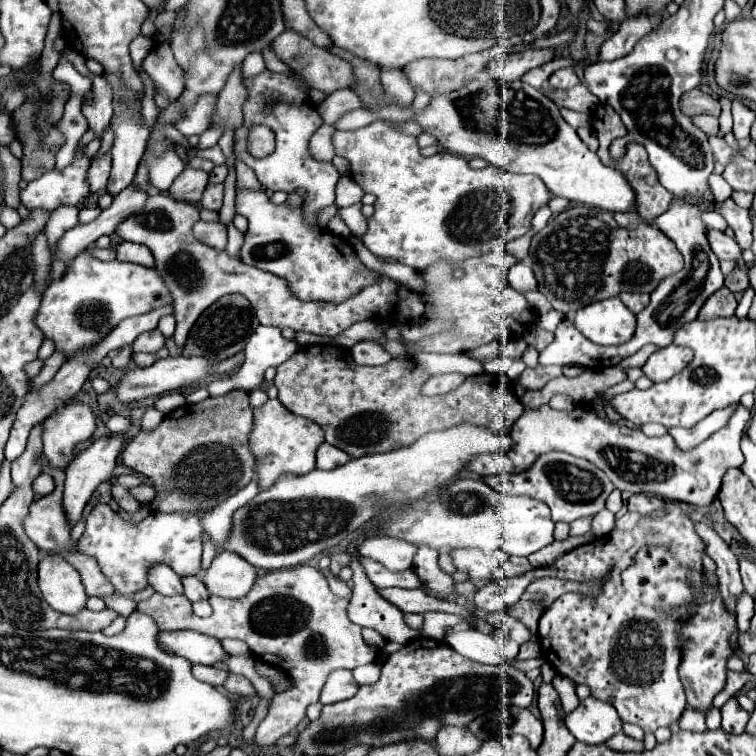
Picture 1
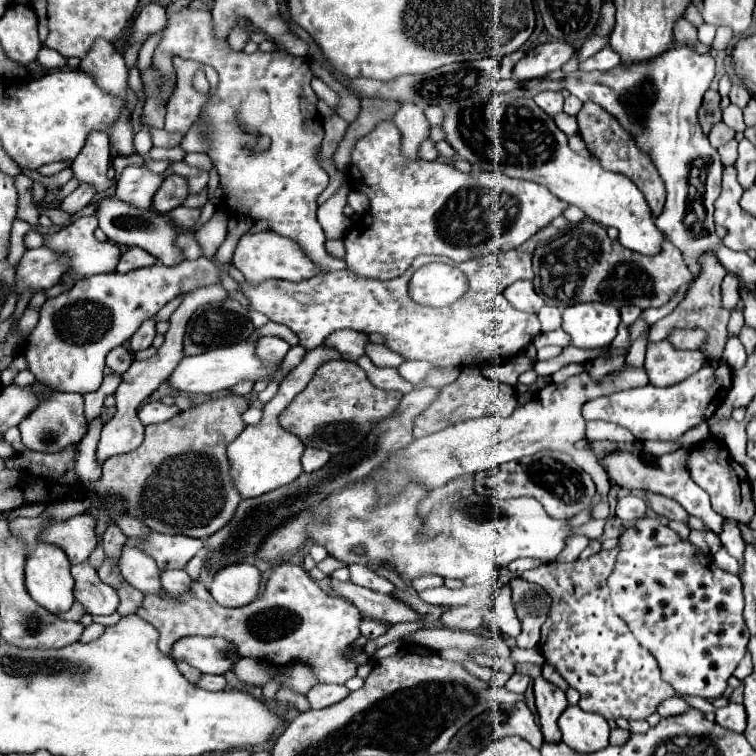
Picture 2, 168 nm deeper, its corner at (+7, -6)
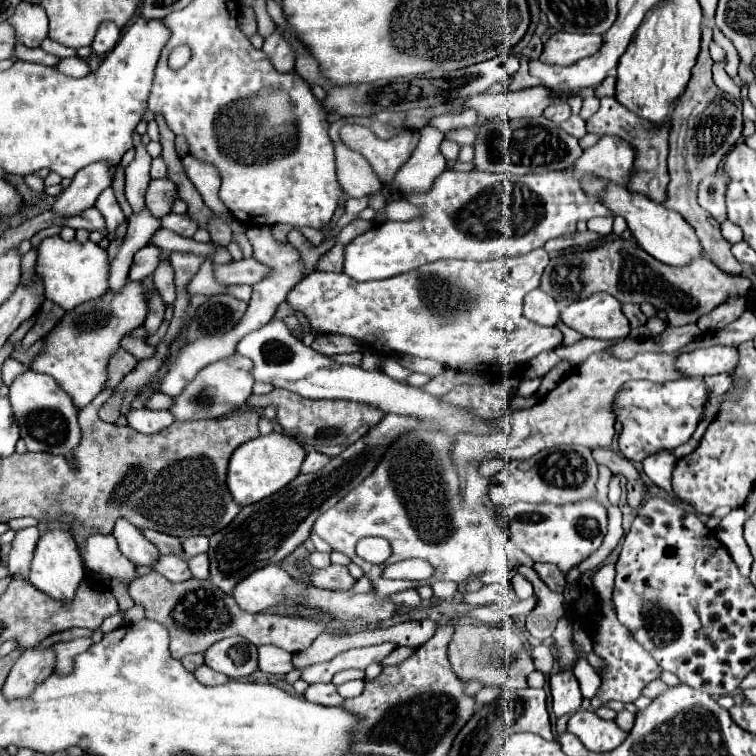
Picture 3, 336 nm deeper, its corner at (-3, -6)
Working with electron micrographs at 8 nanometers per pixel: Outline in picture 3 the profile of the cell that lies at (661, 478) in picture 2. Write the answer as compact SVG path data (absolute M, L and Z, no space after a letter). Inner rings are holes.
M732 509L722 523L716 529L716 537L724 543L724 547L730 551L734 563L738 565L740 573L748 577L750 573L750 565L752 565L752 553L742 537L742 525L746 521L746 513L744 509Z

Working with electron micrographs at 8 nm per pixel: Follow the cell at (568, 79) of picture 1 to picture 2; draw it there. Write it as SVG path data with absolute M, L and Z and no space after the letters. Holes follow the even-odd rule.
M542 91L534 97L534 101L538 103L540 109L544 109L548 115L556 115L562 111L564 105L564 97L560 91Z

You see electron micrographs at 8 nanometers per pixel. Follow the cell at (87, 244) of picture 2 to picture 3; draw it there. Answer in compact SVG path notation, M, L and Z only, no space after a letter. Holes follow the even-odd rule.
M52 235L46 237L38 247L36 273L44 283L46 299L54 301L64 311L72 311L76 305L94 301L108 291L108 253L92 241L64 241L60 235Z

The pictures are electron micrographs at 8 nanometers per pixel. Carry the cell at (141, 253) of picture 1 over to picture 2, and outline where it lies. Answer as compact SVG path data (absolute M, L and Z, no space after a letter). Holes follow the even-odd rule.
M130 247L130 249L126 249L126 251L122 253L116 271L118 271L118 273L128 273L128 271L132 271L132 269L150 267L150 265L154 265L154 263L156 263L156 259L154 259L150 253L142 251L140 247Z

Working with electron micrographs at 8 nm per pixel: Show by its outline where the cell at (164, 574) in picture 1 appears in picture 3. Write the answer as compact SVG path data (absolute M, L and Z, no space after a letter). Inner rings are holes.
M122 517L116 521L112 535L116 537L122 555L126 555L132 563L136 563L138 567L142 565L154 567L158 559L158 549L144 537L142 529L132 527L132 523Z

